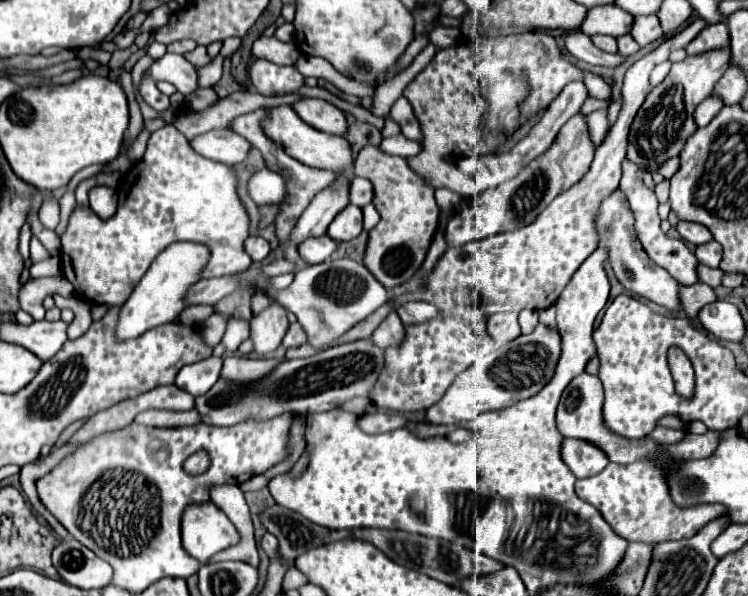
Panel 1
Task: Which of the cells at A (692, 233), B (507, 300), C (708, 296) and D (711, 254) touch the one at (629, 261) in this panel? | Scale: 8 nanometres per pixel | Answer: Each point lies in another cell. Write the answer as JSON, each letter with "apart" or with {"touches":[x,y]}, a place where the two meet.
{"A":"apart","B":{"touches":[598,214]},"C":{"touches":[679,296]},"D":"apart"}

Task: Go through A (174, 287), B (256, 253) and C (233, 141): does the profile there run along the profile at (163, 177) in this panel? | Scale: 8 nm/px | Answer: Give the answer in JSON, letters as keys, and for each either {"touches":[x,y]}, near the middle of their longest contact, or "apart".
{"A":{"touches":[166,248]},"B":{"touches":[245,249]},"C":{"touches":[205,156]}}

